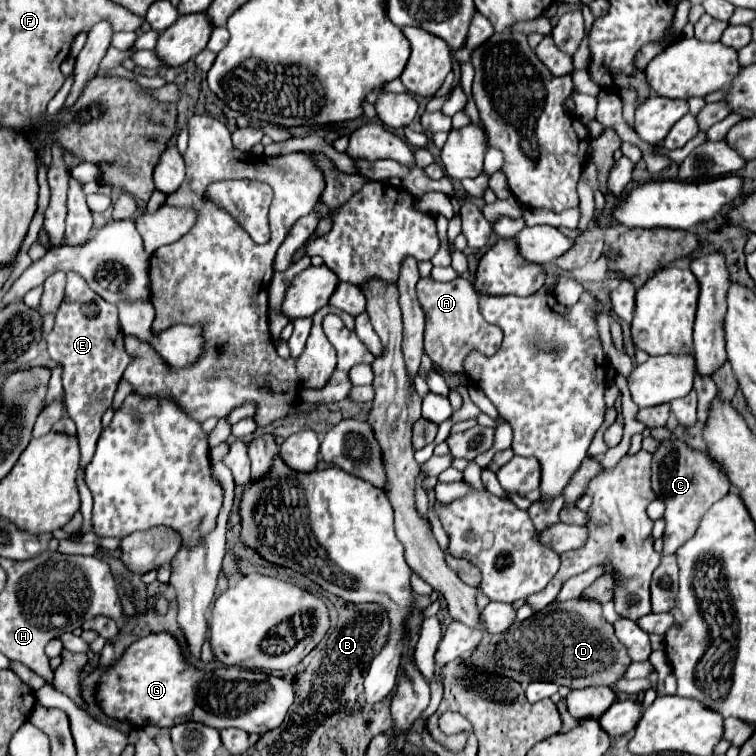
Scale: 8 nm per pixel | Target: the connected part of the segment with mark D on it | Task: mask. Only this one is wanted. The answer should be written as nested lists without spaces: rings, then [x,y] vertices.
[[[574,598],[566,602],[552,602],[544,610],[536,612],[524,622],[514,622],[508,632],[492,634],[484,642],[484,652],[466,660],[466,666],[484,668],[486,672],[496,672],[500,676],[514,678],[522,686],[534,680],[548,680],[568,688],[586,688],[586,686],[614,686],[632,664],[626,646],[616,638],[612,624],[602,616],[602,604],[588,598]]]

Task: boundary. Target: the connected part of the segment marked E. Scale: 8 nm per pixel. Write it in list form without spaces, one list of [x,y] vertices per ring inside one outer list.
[[[66,272],[64,300],[56,312],[56,322],[52,332],[46,336],[48,352],[54,362],[64,368],[64,402],[66,414],[78,426],[80,440],[80,468],[86,470],[90,464],[96,442],[102,432],[102,414],[112,404],[118,382],[132,360],[124,348],[124,332],[118,320],[118,308],[100,300],[86,280],[78,272]]]

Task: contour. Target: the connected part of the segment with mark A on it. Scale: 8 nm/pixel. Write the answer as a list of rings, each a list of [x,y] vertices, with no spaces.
[[[432,276],[420,278],[416,284],[418,302],[426,314],[426,334],[424,334],[424,352],[430,356],[434,368],[444,374],[458,374],[464,380],[464,386],[470,386],[470,380],[464,370],[464,360],[470,352],[480,352],[484,356],[496,354],[502,342],[502,330],[484,320],[478,308],[478,296],[474,294],[472,284],[458,276],[452,282],[436,282]]]

